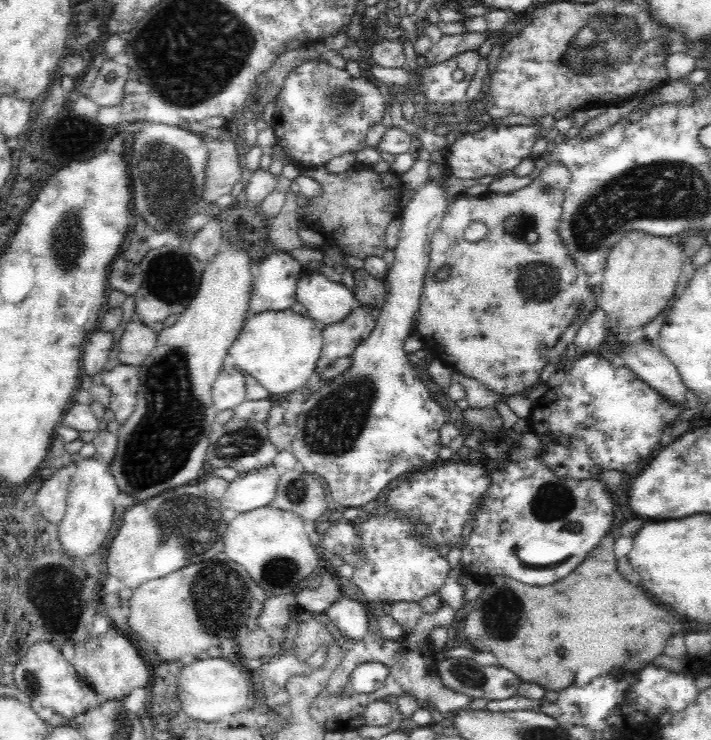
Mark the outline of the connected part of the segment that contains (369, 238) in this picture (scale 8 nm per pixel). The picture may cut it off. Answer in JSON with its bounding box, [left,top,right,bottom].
[297,164,404,261]

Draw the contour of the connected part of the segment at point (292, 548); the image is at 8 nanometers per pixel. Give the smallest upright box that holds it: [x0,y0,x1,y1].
[223,506,318,596]

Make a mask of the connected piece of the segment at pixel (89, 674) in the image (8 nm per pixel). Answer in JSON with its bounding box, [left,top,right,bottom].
[74,628,150,701]

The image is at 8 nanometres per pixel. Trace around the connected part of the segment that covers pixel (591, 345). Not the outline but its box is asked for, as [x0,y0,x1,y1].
[572,306,607,355]

